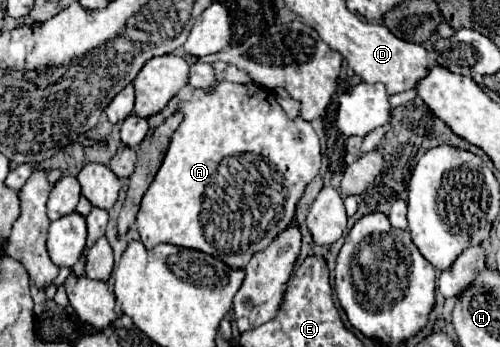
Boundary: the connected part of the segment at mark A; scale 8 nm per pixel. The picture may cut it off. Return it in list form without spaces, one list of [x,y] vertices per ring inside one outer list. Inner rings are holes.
[[[221,80],[213,92],[197,88],[191,100],[179,104],[177,112],[183,114],[183,120],[171,136],[163,164],[145,192],[137,214],[141,242],[147,250],[153,250],[161,242],[195,248],[221,258],[233,268],[243,268],[255,252],[265,250],[293,220],[305,186],[317,176],[321,166],[319,138],[303,118],[289,120],[277,104],[275,94],[261,86],[241,86]],[[239,154],[243,154],[243,160],[223,160]]]

